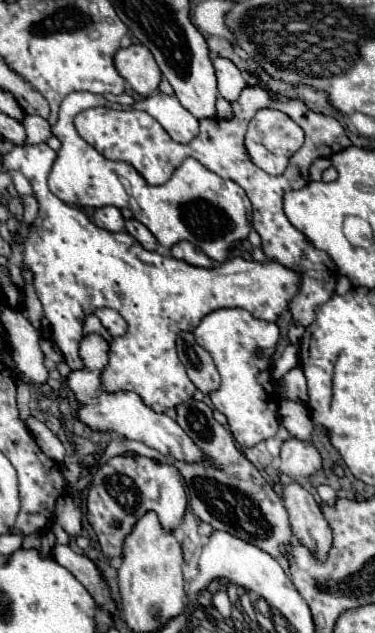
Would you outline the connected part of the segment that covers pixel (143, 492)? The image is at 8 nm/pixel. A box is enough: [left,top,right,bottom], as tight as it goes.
[86,457,188,559]

